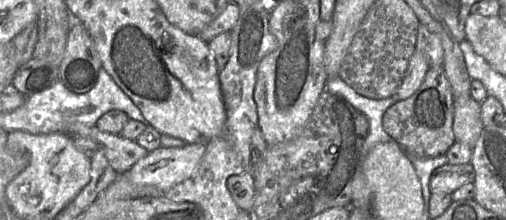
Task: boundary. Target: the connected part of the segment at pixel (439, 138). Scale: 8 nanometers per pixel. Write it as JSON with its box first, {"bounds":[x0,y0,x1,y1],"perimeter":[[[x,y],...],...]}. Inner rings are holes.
{"bounds":[382,65,455,158],"perimeter":[[[443,65],[430,67],[418,90],[410,97],[390,106],[383,115],[382,126],[409,158],[444,155],[455,143],[453,132],[454,95]]]}

